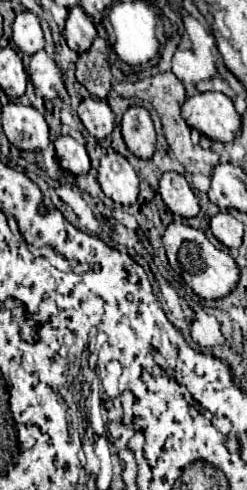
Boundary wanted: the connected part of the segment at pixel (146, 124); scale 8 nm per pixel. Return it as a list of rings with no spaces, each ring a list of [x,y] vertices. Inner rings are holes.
[[[142,106],[128,108],[122,116],[120,130],[122,130],[122,138],[128,146],[128,150],[134,156],[138,156],[142,160],[152,158],[154,148],[156,148],[156,132],[154,132],[154,124],[152,124],[152,118],[146,108],[142,108]]]

